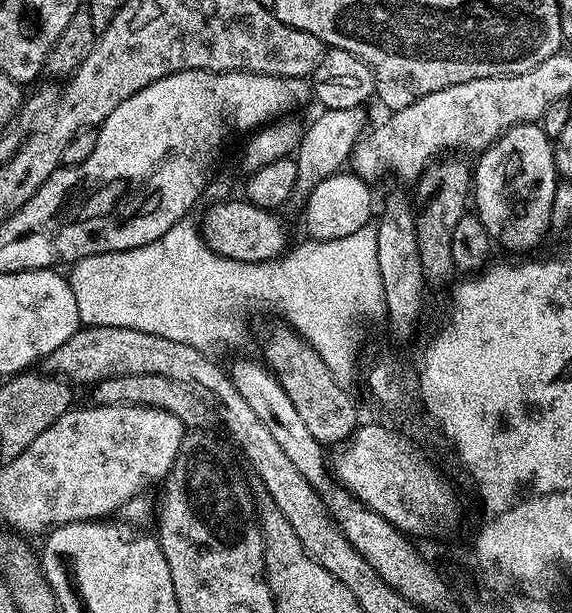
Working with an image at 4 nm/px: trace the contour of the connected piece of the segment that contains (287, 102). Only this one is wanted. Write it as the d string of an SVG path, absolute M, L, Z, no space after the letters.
M215 70L175 71L173 74L165 75L151 84L147 84L141 91L135 92L133 96L123 100L123 104L119 104L119 108L115 108L115 112L111 112L111 116L107 116L97 130L95 152L91 152L91 156L87 156L87 160L83 160L77 166L61 166L17 210L20 214L25 214L25 210L33 210L33 214L37 214L37 210L41 210L41 214L45 214L45 210L53 210L53 219L61 222L61 226L69 226L69 234L73 234L73 238L84 236L85 251L103 250L110 247L122 249L124 246L133 246L134 243L145 245L149 241L157 240L163 236L173 224L186 217L190 213L191 210L189 209L192 208L197 197L206 193L206 186L211 181L209 169L212 168L213 161L216 160L217 153L220 152L221 145L224 144L225 137L228 134L233 134L238 130L241 136L248 135L258 129L259 124L272 119L274 116L281 116L286 112L292 111L289 110L292 106L297 106L300 102L307 100L310 101L310 98L311 86L305 78L284 78L278 74L256 74L253 70L223 70L220 72Z

